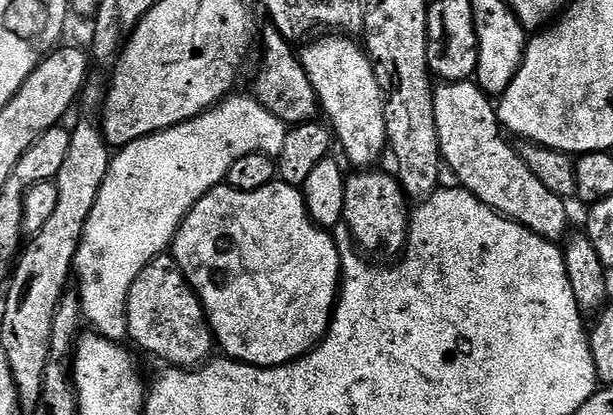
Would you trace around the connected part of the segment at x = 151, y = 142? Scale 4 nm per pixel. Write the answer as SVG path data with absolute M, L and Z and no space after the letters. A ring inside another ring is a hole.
M227 96L208 110L179 126L137 138L121 147L111 157L108 176L100 188L100 196L96 196L96 204L92 208L92 216L88 216L88 224L84 228L84 236L78 245L74 257L73 277L78 280L76 293L82 301L82 316L97 333L105 338L122 340L127 337L126 297L140 272L159 254L171 249L174 235L182 219L191 208L215 186L226 181L226 173L240 160L240 156L249 154L268 154L277 156L280 148L284 148L284 136L287 123L281 122L268 108L264 108L253 96L234 98Z

